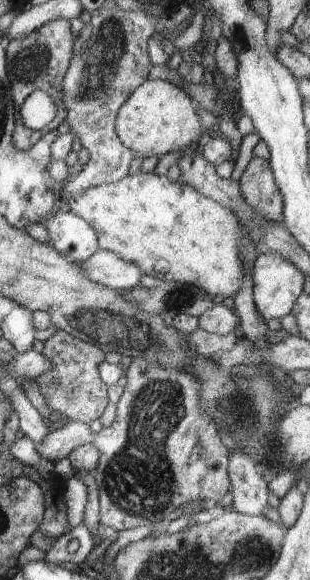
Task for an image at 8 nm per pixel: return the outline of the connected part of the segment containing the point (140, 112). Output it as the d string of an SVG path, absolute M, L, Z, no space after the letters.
M147 79L131 93L125 104L118 110L116 133L121 142L136 152L137 156L161 157L173 150L189 150L198 146L206 138L206 130L201 127L198 105L177 85L163 79Z

